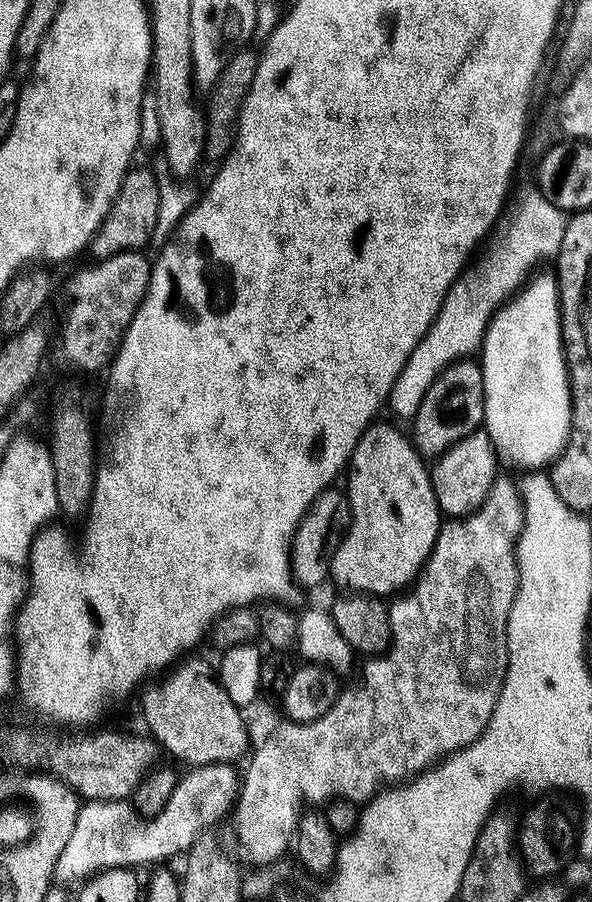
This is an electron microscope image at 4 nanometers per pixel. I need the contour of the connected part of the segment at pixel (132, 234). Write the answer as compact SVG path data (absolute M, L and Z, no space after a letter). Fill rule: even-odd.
M133 166L124 175L122 186L102 222L102 226L92 236L90 252L96 260L105 260L119 252L134 252L143 249L154 234L160 209L161 181L148 168Z

